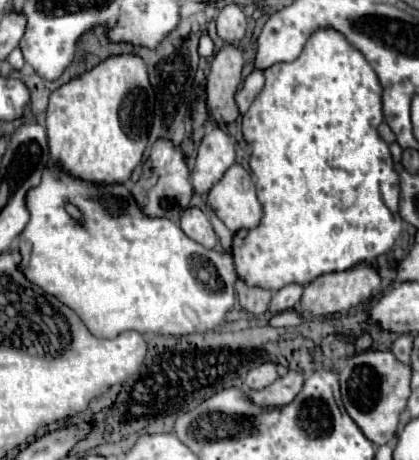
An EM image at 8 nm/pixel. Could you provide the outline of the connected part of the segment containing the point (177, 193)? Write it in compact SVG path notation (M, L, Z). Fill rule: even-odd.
M165 138L155 140L149 158L141 166L141 176L135 182L135 186L131 188L131 192L145 214L177 220L183 214L183 210L189 206L189 200L193 196L193 188L189 182L187 156L183 154L183 150L177 144L173 144L171 140L165 140Z

